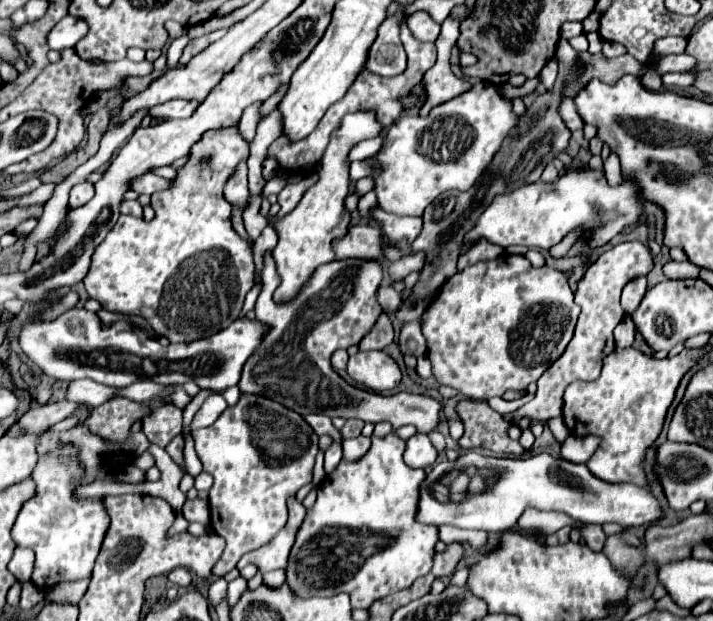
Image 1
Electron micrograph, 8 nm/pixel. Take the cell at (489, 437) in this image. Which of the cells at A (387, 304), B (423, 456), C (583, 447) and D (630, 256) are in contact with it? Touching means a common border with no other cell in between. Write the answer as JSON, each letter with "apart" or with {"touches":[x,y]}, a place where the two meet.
{"A":"apart","B":"apart","C":"apart","D":{"touches":[506,420]}}

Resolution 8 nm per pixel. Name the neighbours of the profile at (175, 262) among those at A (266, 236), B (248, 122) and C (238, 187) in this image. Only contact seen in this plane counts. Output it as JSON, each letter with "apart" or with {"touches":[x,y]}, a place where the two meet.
{"A":{"touches":[254,264]},"B":{"touches":[241,135]},"C":{"touches":[226,182]}}

